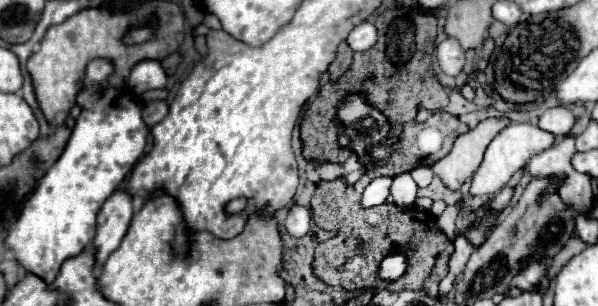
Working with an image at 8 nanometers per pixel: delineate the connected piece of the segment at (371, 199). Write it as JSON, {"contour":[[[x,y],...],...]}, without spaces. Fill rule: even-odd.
{"contour":[[[375,178],[365,190],[363,190],[363,196],[361,196],[361,206],[363,208],[371,208],[371,206],[377,206],[377,204],[383,204],[387,202],[389,194],[391,194],[391,178]]]}

